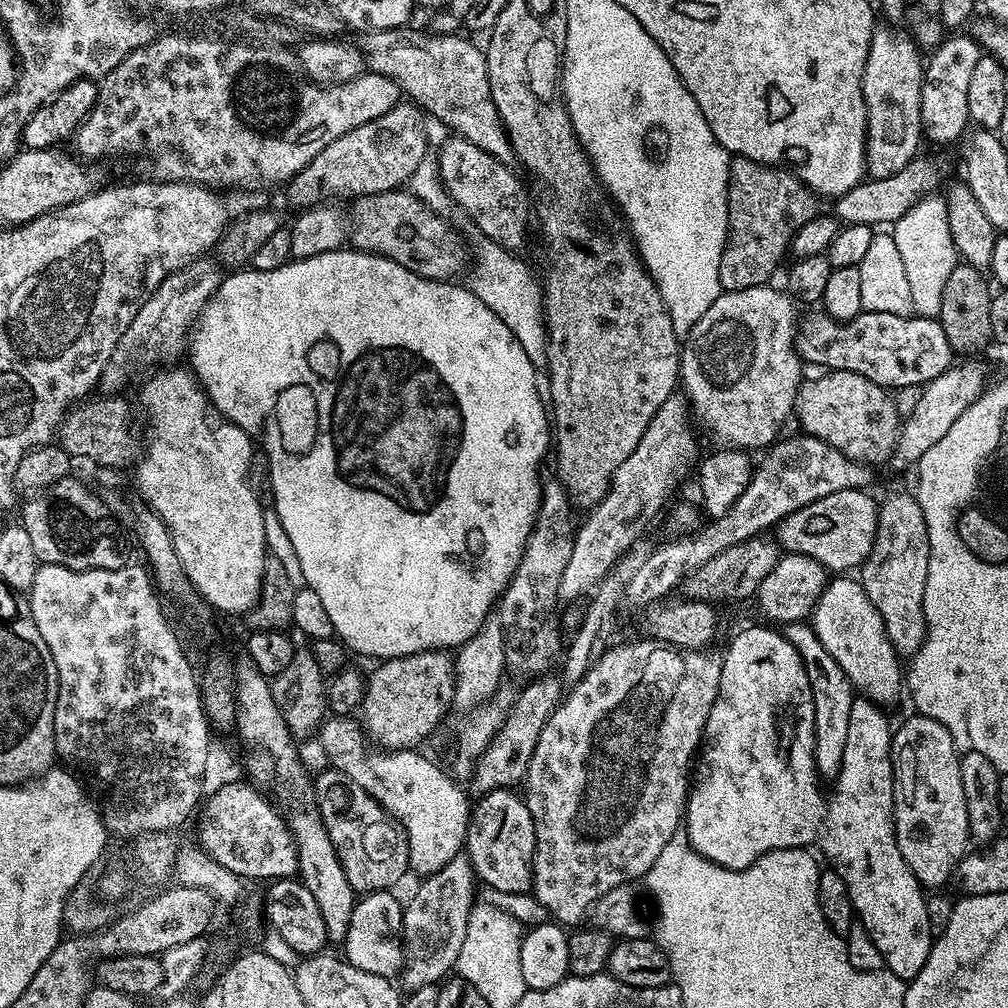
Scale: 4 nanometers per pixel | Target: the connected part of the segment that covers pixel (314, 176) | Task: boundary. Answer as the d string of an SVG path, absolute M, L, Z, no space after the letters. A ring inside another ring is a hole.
M401 102L381 118L372 119L336 138L302 171L287 181L284 190L289 204L297 210L303 210L348 196L359 198L403 187L411 179L414 170L427 159L426 122L427 117L419 105Z

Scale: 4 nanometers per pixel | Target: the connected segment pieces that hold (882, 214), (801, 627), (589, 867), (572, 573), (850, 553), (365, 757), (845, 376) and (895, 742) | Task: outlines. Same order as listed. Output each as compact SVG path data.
M917 156L903 167L898 174L891 175L886 179L867 179L848 191L846 194L837 197L833 213L841 223L854 225L870 225L873 228L879 224L891 226L898 218L910 210L910 206L917 203L922 196L935 193L940 182L940 170L936 163L930 162L923 156Z
M811 623L785 624L782 634L798 650L802 658L802 666L806 670L806 678L810 682L810 694L814 698L814 762L816 771L825 781L835 781L840 775L842 758L846 750L846 738L850 735L850 710L854 699L854 689L850 678L834 662L834 657L826 651L826 646L818 642L818 634L814 634Z
M644 638L641 644L626 645L621 652L605 651L599 661L593 664L587 677L571 685L555 710L548 715L546 726L542 726L542 734L538 734L538 746L534 746L530 766L522 781L522 789L524 788L522 799L530 810L530 818L534 818L536 839L530 892L542 906L547 908L548 915L553 921L564 926L583 925L589 919L594 902L598 902L602 894L614 890L614 886L632 884L647 876L658 854L662 854L666 842L670 842L672 837L677 835L690 791L690 765L697 755L704 735L710 706L714 706L720 694L722 660L719 655L711 656L710 653L708 650L677 650L671 646L657 646L648 638Z
M673 394L666 398L658 414L654 414L646 434L642 434L642 442L638 442L634 454L630 454L630 458L626 458L626 462L622 462L618 470L614 470L608 492L602 498L602 502L598 502L590 509L585 515L588 516L585 520L583 517L579 521L574 538L574 550L570 550L566 570L562 570L562 582L558 582L561 601L576 600L584 595L587 597L600 583L600 579L616 565L620 555L643 537L640 535L643 534L644 527L655 518L672 487L687 474L688 467L692 464L692 432L688 429L688 420L690 421L690 408L683 395Z
M863 488L838 490L794 510L778 525L781 549L793 556L814 558L832 574L848 574L859 569L870 554L876 537L878 504L868 494Z
M329 715L319 725L320 748L337 772L346 774L399 824L408 839L408 863L413 873L433 876L446 862L461 855L468 833L470 800L459 783L420 750L381 750L364 734L359 719Z
M825 371L823 374L816 374L813 380L805 379L800 388L796 391L796 406L794 409L795 419L800 419L800 424L805 433L809 436L816 436L822 442L834 446L846 458L855 460L857 464L865 466L877 466L884 459L891 457L896 450L896 439L900 436L902 417L896 408L895 399L890 395L889 389L870 382L862 374L853 372Z
M912 714L900 729L895 729L892 738L892 818L896 841L906 866L910 866L917 882L928 890L943 889L940 887L953 879L958 862L970 848L966 790L962 790L960 757L961 753L950 738L950 730L946 730L942 722L934 722L934 718Z

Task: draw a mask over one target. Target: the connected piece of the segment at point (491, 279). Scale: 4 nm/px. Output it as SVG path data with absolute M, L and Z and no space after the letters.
M481 239L480 245L474 248L474 263L470 268L470 287L472 293L514 334L514 338L524 347L526 354L532 359L532 363L537 366L547 365L548 345L546 343L546 329L544 326L544 293L539 279L532 277L532 272L519 260L519 255L513 254L509 249L500 244L495 244L493 240Z

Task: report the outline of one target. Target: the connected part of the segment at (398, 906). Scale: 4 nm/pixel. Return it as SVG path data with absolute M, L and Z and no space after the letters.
M388 890L361 895L350 914L350 930L346 930L342 956L358 970L366 970L366 974L396 978L404 971L404 910L401 901L396 901L392 895Z

